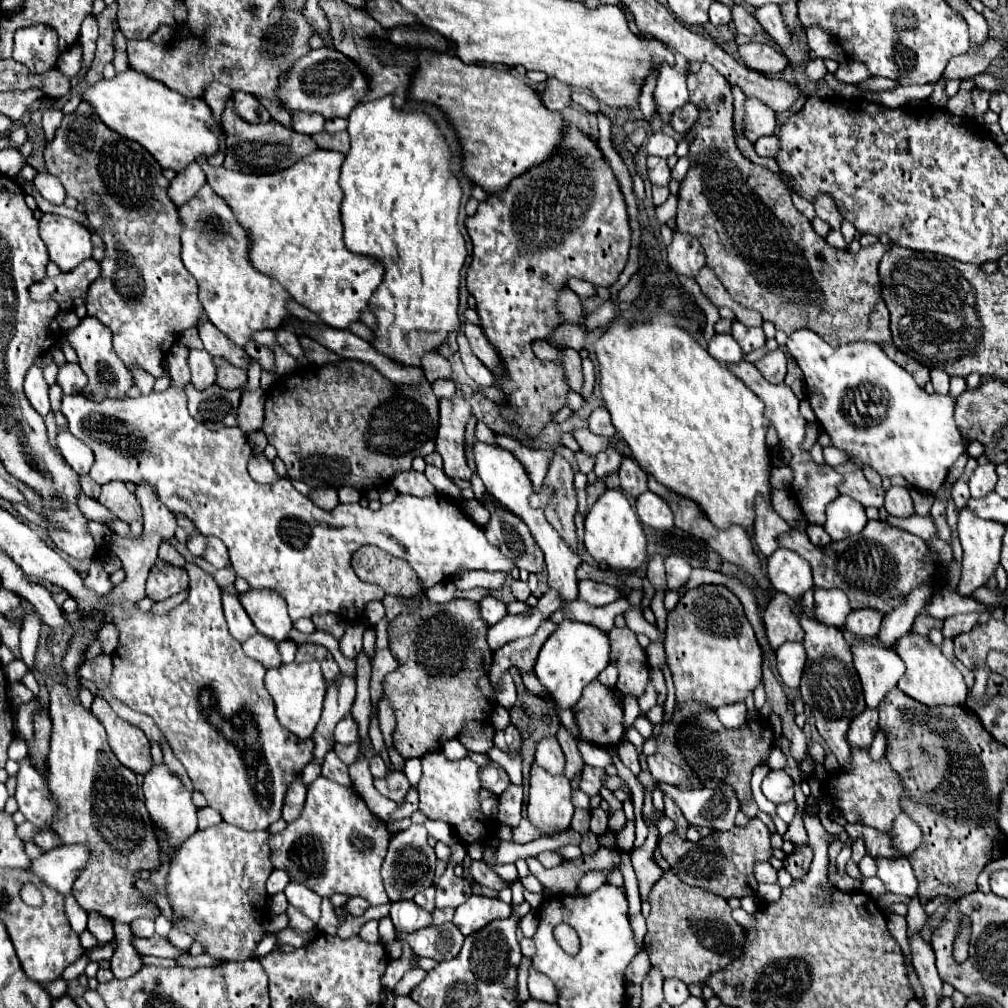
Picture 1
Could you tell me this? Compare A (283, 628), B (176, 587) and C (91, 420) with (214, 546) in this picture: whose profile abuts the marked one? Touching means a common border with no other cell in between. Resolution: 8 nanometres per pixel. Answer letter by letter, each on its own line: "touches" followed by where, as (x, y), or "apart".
A: apart
B: apart
C: touches (224, 544)

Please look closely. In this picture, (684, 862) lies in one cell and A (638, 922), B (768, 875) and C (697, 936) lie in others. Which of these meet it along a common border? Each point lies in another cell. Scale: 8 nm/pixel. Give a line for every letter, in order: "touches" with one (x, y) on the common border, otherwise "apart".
A: apart
B: touches (754, 865)
C: touches (697, 886)

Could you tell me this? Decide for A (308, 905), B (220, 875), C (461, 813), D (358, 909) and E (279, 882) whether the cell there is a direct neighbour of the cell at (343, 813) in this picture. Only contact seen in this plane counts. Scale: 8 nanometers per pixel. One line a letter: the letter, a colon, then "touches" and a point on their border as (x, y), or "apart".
A: touches (308, 887)
B: touches (269, 852)
C: apart
D: touches (362, 898)
E: touches (285, 871)

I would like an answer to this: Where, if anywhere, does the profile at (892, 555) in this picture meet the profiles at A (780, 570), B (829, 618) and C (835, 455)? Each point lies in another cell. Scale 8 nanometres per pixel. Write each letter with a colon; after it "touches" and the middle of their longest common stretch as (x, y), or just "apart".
A: touches (804, 560)
B: touches (840, 590)
C: apart

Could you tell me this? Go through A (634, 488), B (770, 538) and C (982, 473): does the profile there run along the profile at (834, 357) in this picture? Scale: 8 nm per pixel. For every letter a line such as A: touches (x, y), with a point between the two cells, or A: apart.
A: apart
B: apart
C: apart

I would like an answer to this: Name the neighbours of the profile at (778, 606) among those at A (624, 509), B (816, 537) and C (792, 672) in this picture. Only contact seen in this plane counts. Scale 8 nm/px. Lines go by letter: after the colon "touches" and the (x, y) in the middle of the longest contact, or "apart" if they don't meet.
A: apart
B: apart
C: touches (787, 642)

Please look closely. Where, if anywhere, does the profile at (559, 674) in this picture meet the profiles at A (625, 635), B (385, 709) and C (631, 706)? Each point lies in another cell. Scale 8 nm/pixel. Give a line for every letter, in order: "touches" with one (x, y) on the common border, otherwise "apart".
A: touches (609, 647)
B: apart
C: apart

